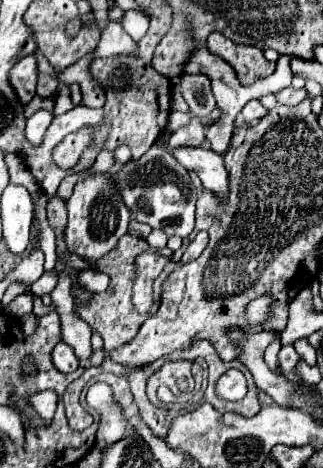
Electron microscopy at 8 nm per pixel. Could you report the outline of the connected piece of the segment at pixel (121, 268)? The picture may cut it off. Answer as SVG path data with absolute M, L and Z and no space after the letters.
M124 235L120 239L120 245L116 245L116 249L112 253L108 253L108 257L104 257L104 261L100 261L100 271L108 273L110 279L112 279L110 287L104 293L96 295L86 305L86 309L80 309L80 313L78 313L80 319L84 319L92 327L92 331L102 335L103 349L106 352L110 352L116 347L122 347L126 341L132 341L136 337L142 321L146 321L148 317L152 317L158 311L158 301L146 315L138 313L132 305L132 287L134 287L134 281L136 281L136 257L144 251L154 251L154 249L150 249L150 245L144 239Z

